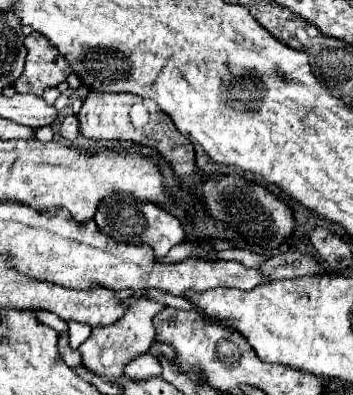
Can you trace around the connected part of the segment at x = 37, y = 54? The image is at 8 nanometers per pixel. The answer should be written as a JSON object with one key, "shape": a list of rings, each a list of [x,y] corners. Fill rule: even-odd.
{"shape":[[[32,33],[24,39],[24,47],[28,51],[24,73],[16,79],[16,93],[32,93],[42,95],[46,87],[56,87],[66,81],[72,73],[70,65],[62,59],[56,47],[40,33]]]}

